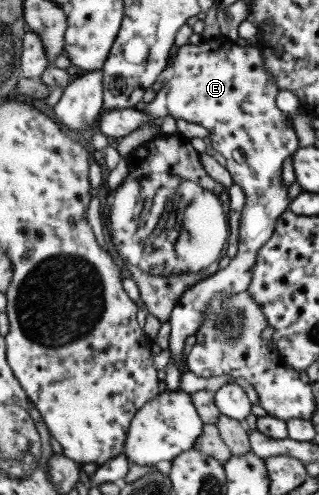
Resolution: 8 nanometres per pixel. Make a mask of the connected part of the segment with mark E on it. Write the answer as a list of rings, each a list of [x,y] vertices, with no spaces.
[[[220,35],[199,45],[188,43],[181,46],[171,65],[174,71],[172,79],[157,88],[155,99],[146,104],[143,112],[161,119],[170,115],[207,129],[213,149],[226,159],[225,167],[232,181],[245,194],[237,255],[224,270],[217,270],[184,291],[176,299],[168,317],[172,329],[169,338],[171,362],[177,363],[185,349],[185,339],[201,327],[214,293],[232,296],[248,289],[259,250],[273,236],[278,217],[290,205],[288,187],[282,179],[283,163],[300,148],[291,117],[277,108],[276,98],[280,90],[266,70],[257,46],[240,46]]]

